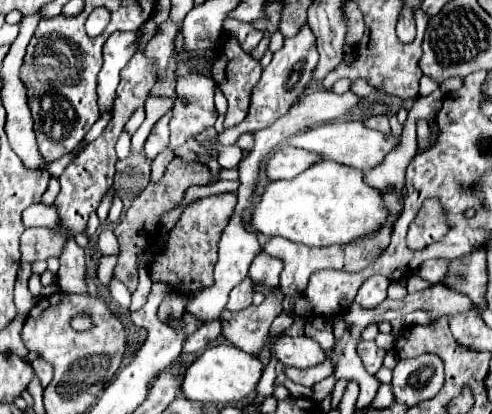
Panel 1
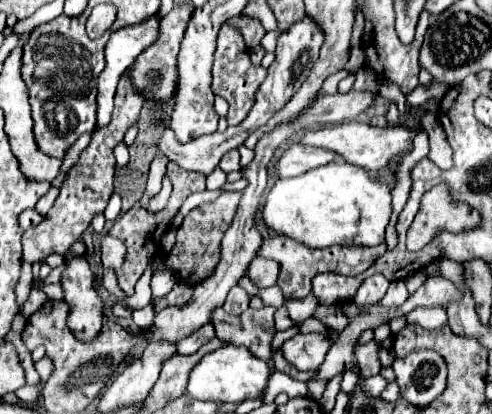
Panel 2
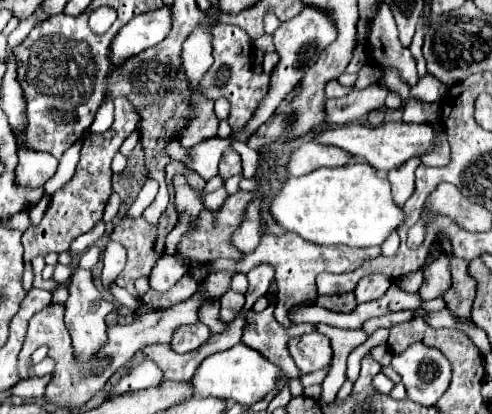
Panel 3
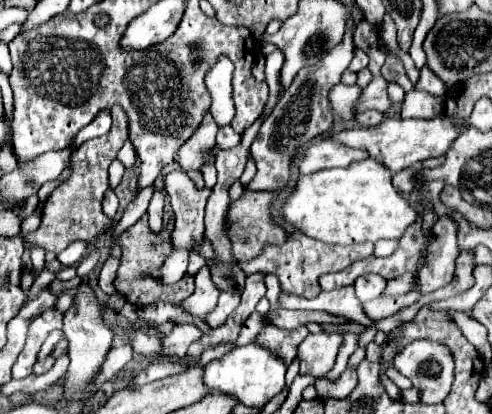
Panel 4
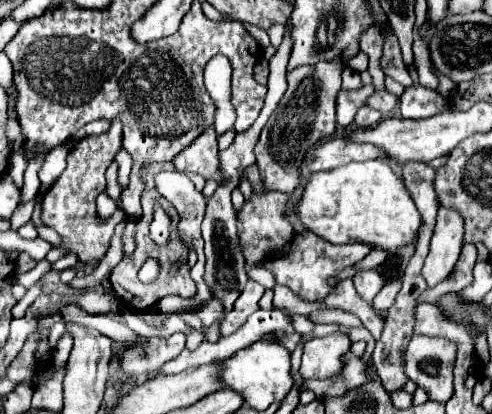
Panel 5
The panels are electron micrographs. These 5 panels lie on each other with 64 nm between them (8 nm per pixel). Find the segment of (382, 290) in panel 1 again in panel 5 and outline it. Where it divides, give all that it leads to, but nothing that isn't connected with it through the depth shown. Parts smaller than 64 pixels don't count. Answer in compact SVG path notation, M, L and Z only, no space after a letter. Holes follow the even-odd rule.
M358 272L354 276L354 286L366 302L372 302L372 298L380 292L382 284L384 284L384 278L378 272Z

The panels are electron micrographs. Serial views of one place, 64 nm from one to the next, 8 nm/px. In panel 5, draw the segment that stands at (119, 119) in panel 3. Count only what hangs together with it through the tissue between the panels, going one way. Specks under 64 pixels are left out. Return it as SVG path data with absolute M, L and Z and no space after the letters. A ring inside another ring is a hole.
M118 120L112 122L108 132L98 134L98 136L86 136L84 140L78 140L78 146L68 152L66 170L48 188L48 192L44 194L42 200L41 219L43 224L54 228L64 238L62 246L68 248L70 252L76 252L78 258L90 266L94 266L96 262L100 262L106 256L115 227L125 217L122 210L115 213L117 217L112 215L106 220L98 220L96 215L96 198L102 192L104 172L112 164L112 158L116 156L118 146L122 146L122 128L120 128Z

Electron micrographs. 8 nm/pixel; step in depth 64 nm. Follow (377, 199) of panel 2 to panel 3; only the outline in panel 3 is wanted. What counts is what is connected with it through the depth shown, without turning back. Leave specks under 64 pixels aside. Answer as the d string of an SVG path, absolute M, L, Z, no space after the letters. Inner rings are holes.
M352 162L342 168L320 168L312 174L290 178L280 194L274 198L272 216L290 232L300 234L304 240L320 244L320 246L334 246L334 244L344 244L344 246L380 246L392 232L398 232L398 228L404 224L406 216L404 210L394 202L390 182L388 178L380 176L374 166L368 162Z

